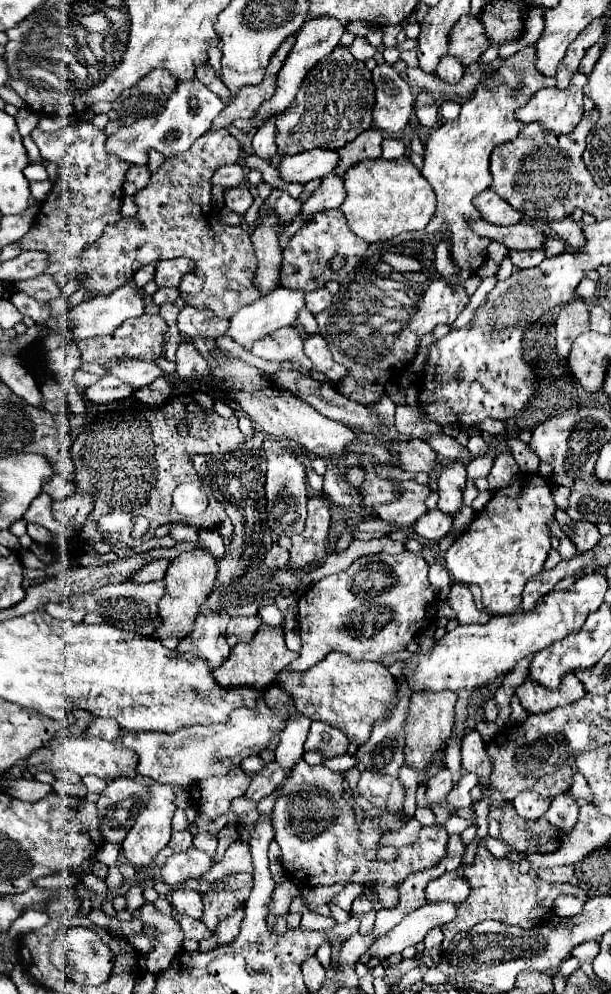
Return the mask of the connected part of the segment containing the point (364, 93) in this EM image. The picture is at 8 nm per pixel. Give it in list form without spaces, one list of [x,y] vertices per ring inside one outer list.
[[[336,48],[320,60],[302,80],[302,86],[286,112],[276,118],[276,146],[280,156],[294,156],[304,150],[340,150],[358,134],[372,128],[374,82],[364,62],[358,62],[348,48]]]

